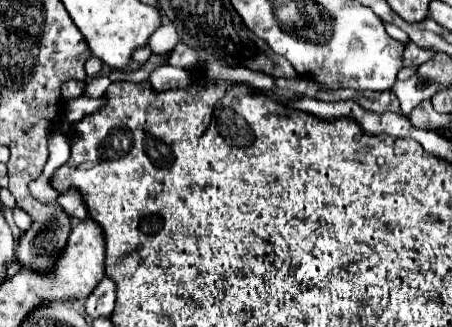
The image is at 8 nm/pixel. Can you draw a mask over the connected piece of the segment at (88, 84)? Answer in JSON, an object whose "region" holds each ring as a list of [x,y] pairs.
{"region":[[[99,75],[99,77],[93,77],[93,79],[87,79],[85,81],[85,97],[91,97],[91,99],[97,99],[105,93],[105,89],[109,87],[109,79],[105,75]]]}

